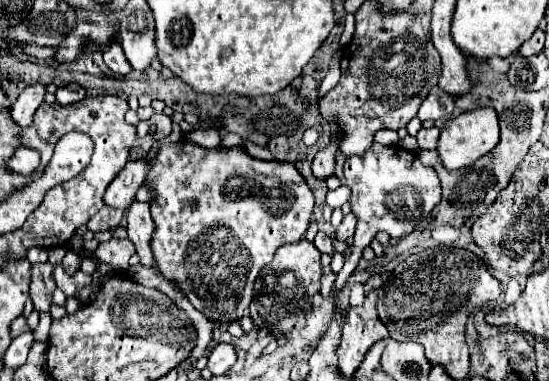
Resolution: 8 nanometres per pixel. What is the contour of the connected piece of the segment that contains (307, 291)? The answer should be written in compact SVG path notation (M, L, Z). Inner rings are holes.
M297 241L297 243L291 243L291 245L283 245L277 249L273 261L261 269L261 275L255 279L255 297L249 305L249 311L251 311L251 319L257 327L277 327L281 329L283 333L291 331L293 325L295 325L295 319L301 317L301 315L307 315L307 307L313 299L315 293L319 293L319 283L321 279L321 253L319 249L311 243L311 241Z

